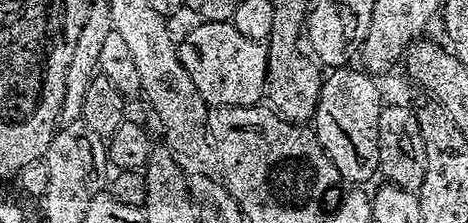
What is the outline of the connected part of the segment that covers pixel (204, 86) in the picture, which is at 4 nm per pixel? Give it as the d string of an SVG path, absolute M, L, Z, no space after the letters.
M218 18L198 22L183 38L182 45L177 45L178 61L194 85L195 93L210 106L245 108L257 105L264 96L263 45L252 38L244 38L233 24L222 22Z

